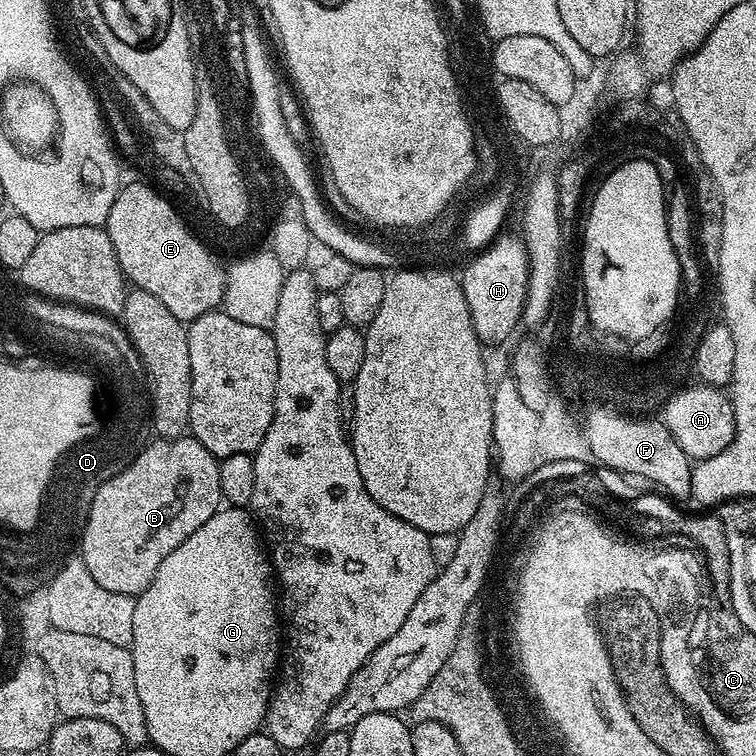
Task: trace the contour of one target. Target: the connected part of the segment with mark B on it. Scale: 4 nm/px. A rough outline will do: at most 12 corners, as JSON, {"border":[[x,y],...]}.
{"border":[[149,443],[100,488],[86,563],[137,597],[222,507],[217,457]]}

